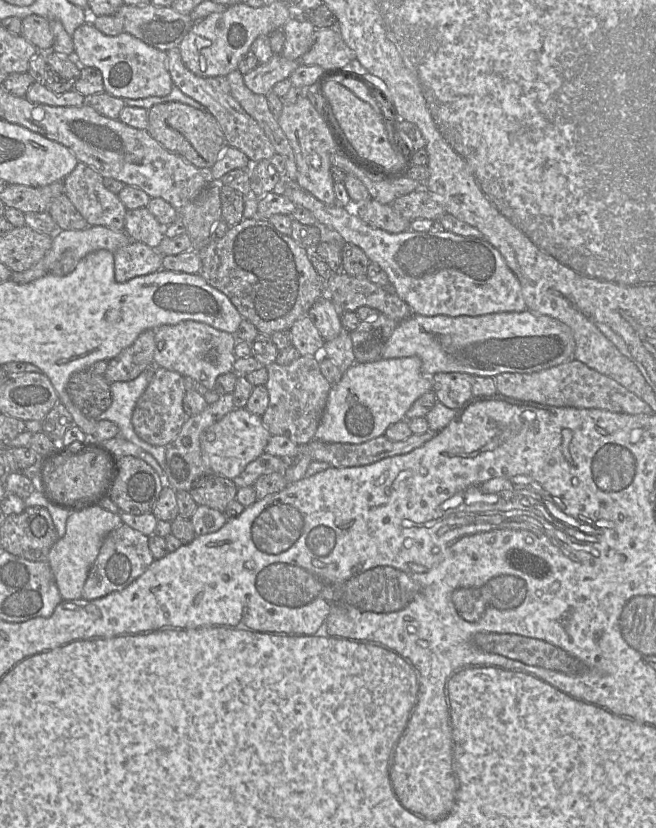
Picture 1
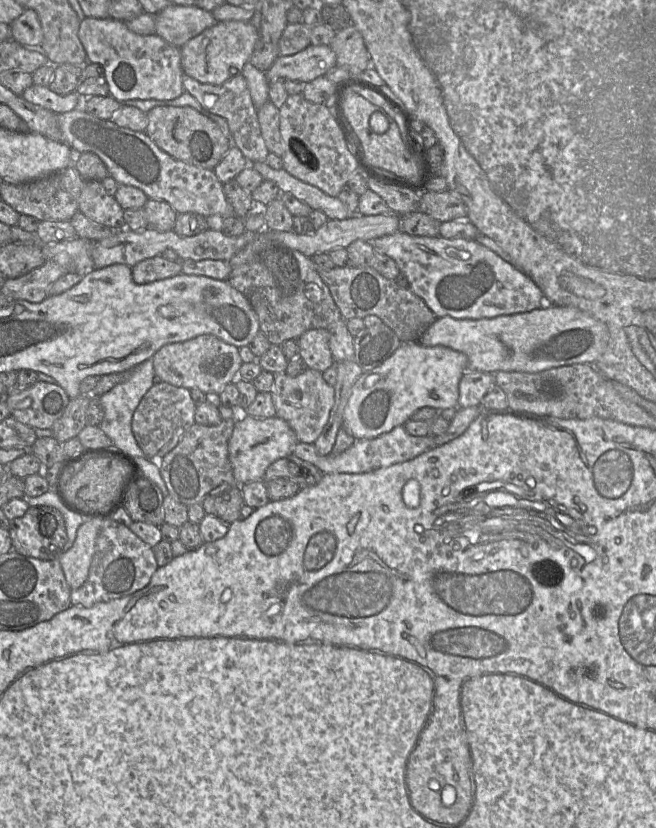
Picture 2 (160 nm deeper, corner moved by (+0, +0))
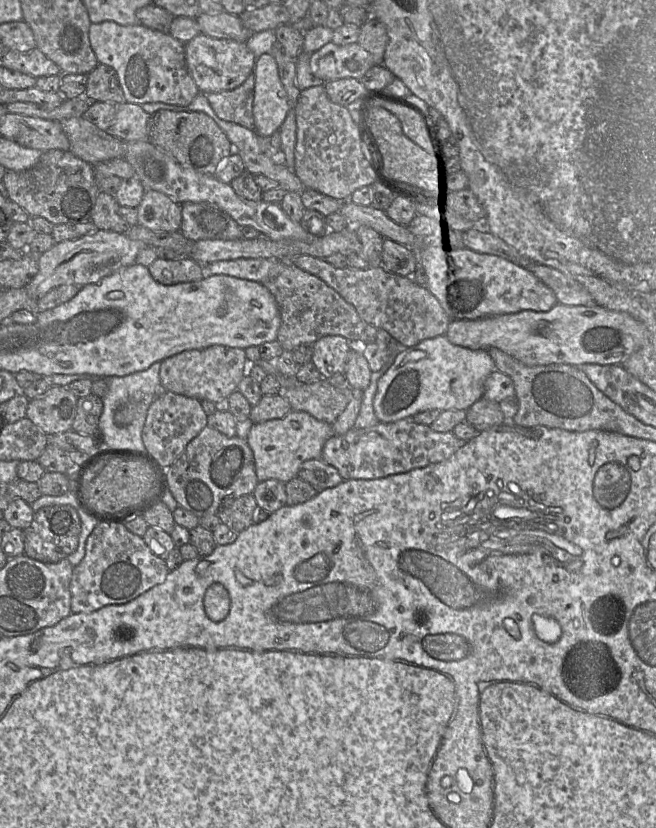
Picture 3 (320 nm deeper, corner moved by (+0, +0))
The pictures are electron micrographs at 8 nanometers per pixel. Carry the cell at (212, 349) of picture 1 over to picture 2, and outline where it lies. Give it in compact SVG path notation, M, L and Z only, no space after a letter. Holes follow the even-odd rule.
M211 334L199 335L193 339L166 344L151 358L156 377L174 386L199 389L204 394L220 394L229 383L235 384L242 359L239 348L224 342Z

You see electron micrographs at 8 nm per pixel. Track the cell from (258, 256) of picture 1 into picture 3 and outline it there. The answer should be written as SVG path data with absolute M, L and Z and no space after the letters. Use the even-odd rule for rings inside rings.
M286 265L276 277L267 277L262 285L274 296L279 308L281 325L276 341L285 351L293 351L300 345L312 346L325 336L342 336L349 342L357 342L368 325L335 290L295 266Z

